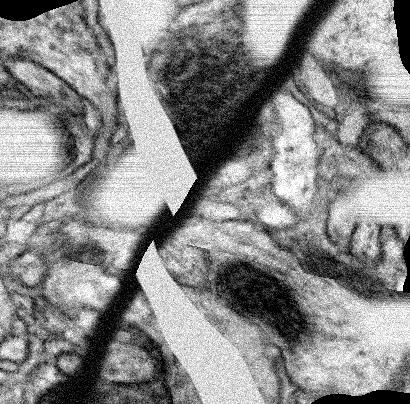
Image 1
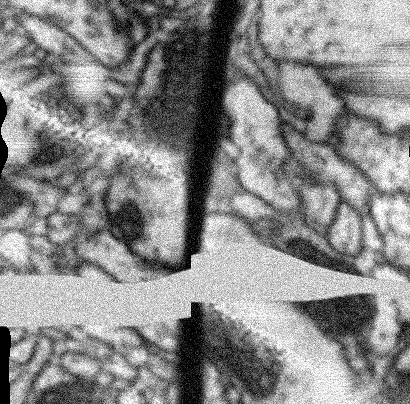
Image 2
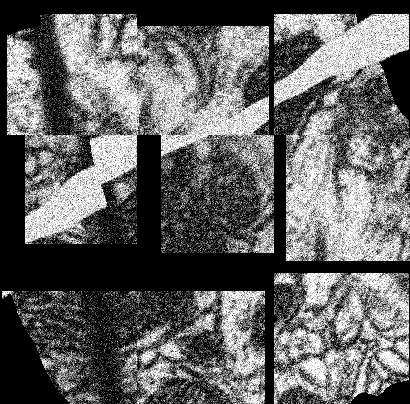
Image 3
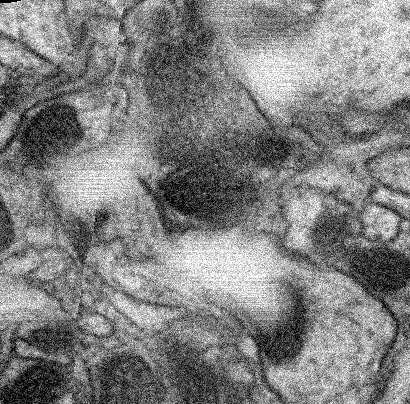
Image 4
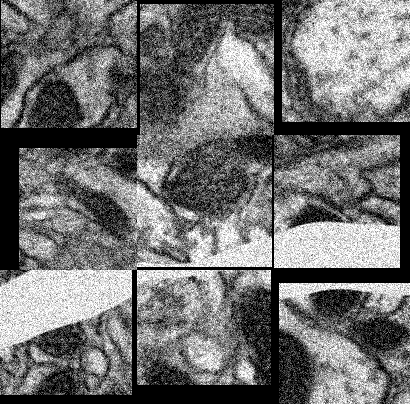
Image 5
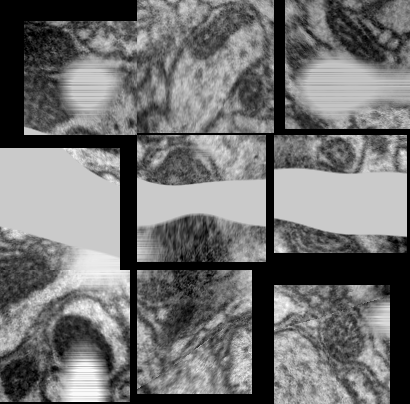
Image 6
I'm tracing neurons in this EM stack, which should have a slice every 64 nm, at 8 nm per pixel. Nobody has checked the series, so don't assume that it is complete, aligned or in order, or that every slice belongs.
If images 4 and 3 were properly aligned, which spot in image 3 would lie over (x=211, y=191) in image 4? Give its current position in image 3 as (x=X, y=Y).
(x=230, y=185)

